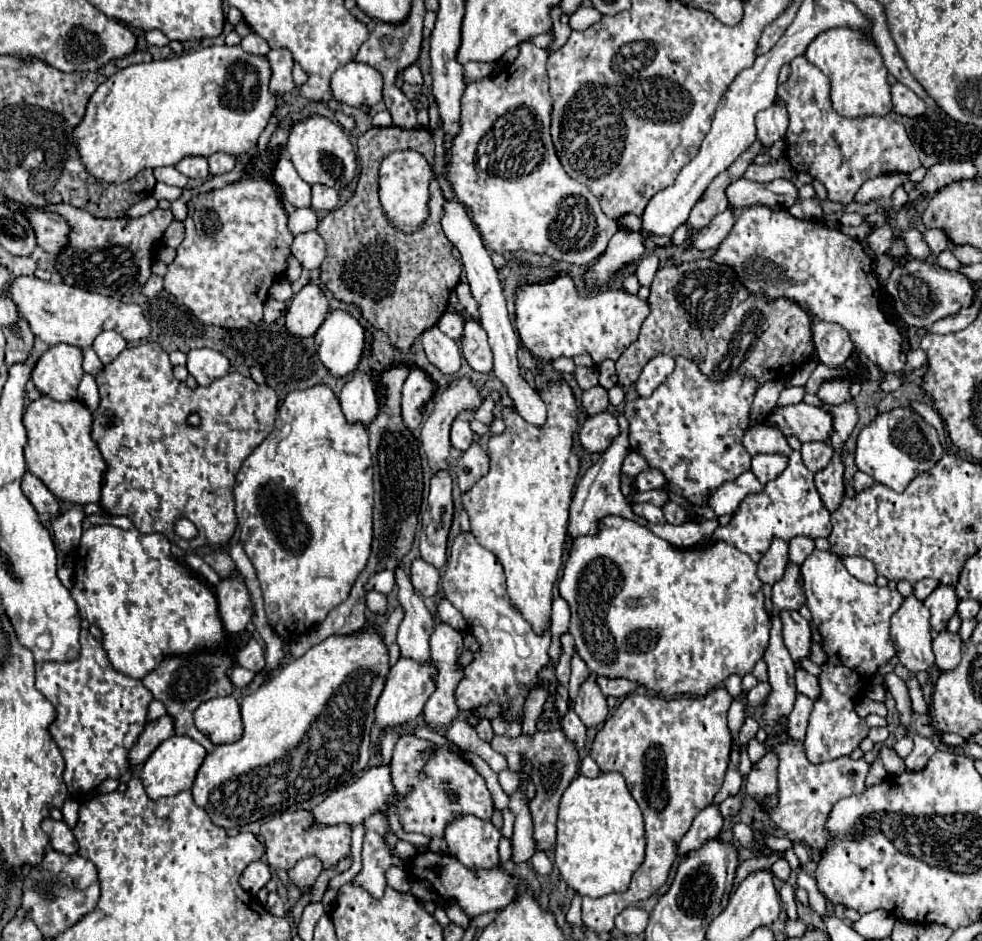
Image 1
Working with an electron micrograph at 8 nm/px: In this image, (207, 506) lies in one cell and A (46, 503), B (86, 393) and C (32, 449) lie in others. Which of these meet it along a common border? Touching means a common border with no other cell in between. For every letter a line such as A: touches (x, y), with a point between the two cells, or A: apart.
A: apart
B: touches (98, 393)
C: touches (97, 446)

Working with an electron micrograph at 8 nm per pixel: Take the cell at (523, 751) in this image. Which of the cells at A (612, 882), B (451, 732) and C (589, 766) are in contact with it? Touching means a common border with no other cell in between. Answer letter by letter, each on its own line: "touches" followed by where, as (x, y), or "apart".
A: touches (558, 811)
B: touches (499, 752)
C: touches (580, 764)

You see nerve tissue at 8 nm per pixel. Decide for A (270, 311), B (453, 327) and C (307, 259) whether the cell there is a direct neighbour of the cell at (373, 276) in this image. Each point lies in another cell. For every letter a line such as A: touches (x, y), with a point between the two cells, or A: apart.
A: apart
B: touches (439, 317)
C: touches (324, 246)

